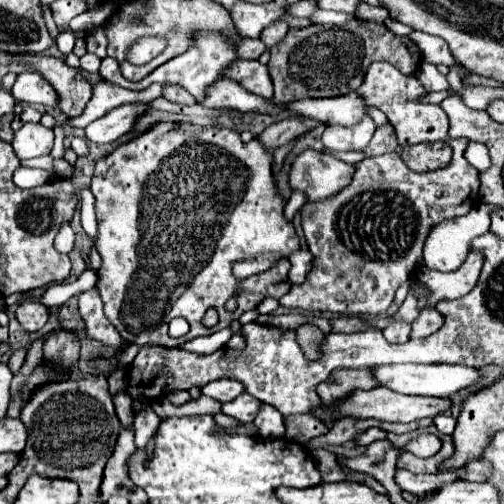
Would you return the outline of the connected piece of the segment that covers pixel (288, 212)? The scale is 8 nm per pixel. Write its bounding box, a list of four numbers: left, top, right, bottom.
[284,193,304,221]

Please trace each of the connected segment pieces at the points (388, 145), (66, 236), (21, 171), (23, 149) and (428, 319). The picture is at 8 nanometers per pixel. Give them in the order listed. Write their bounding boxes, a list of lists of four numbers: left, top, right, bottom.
[[364,125,396,157],[56,221,74,253],[13,167,50,189],[14,123,54,161],[410,307,442,339]]

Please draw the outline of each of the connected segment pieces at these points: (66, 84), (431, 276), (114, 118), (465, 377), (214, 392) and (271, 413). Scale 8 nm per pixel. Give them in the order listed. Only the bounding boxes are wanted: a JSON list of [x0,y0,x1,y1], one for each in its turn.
[[10,53,92,117],[418,251,484,309],[86,105,146,143],[372,365,478,397],[202,379,244,403],[254,405,284,439]]

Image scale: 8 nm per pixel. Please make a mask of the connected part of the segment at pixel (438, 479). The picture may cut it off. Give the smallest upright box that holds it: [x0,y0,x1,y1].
[394,467,462,495]

